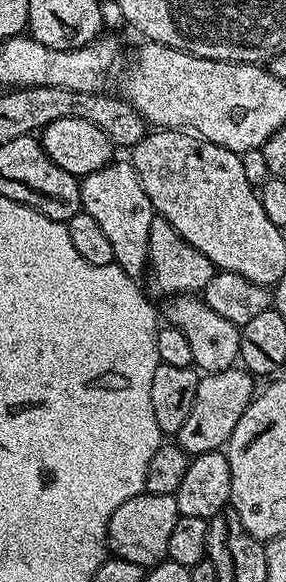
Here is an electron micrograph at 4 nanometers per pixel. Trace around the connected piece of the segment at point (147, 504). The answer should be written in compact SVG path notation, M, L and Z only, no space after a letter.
M144 491L138 496L128 498L114 511L110 521L106 523L109 551L114 556L143 566L159 564L167 559L168 538L172 535L172 526L176 526L178 518L177 495L152 494Z

